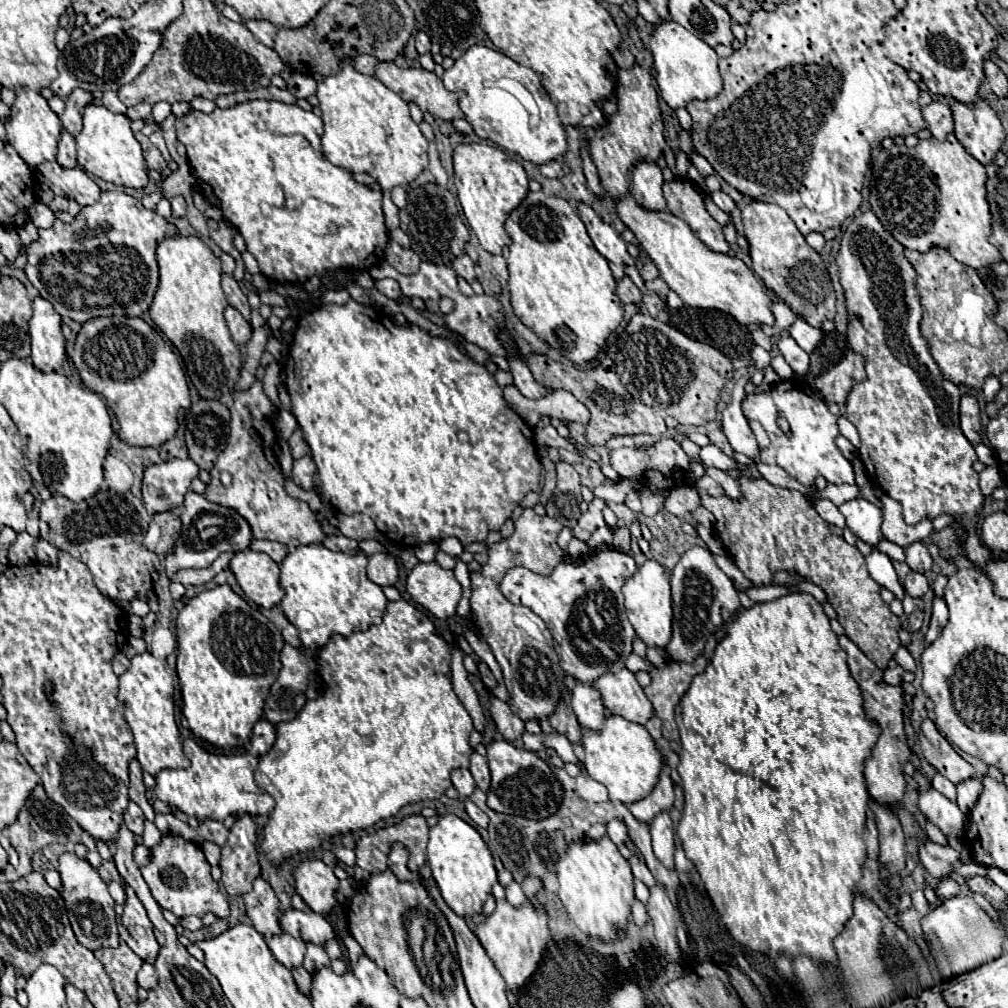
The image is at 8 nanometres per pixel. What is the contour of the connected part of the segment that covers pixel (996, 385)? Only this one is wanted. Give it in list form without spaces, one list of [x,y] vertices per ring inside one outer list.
[[[989,377],[989,379],[985,381],[985,385],[983,385],[985,399],[987,399],[987,401],[993,401],[999,389],[1001,389],[1001,383],[999,383],[999,379],[997,379],[997,377]]]

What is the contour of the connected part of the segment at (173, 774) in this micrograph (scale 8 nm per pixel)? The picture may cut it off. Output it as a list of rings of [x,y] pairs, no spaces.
[[[193,739],[183,741],[183,751],[185,757],[191,761],[189,769],[169,769],[159,771],[155,775],[153,793],[159,801],[199,821],[205,819],[223,821],[227,815],[243,815],[243,813],[269,815],[273,811],[275,801],[271,799],[271,795],[267,795],[253,783],[253,771],[257,769],[259,757],[251,757],[249,753],[217,755],[205,751]]]

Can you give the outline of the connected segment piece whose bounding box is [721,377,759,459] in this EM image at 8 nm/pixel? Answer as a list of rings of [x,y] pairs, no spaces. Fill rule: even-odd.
[[[741,377],[737,383],[735,383],[735,389],[731,393],[731,401],[727,403],[727,407],[723,409],[723,431],[731,443],[731,447],[735,451],[741,451],[745,453],[749,459],[755,459],[759,455],[759,447],[757,447],[757,441],[743,411],[741,411],[741,399],[745,397],[745,391],[743,391],[743,385],[747,383],[747,377]]]

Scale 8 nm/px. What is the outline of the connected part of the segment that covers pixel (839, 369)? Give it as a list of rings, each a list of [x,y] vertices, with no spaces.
[[[849,351],[839,365],[835,365],[823,377],[815,379],[815,389],[823,395],[827,403],[831,401],[843,405],[853,385],[859,381],[865,381],[865,359],[863,355]]]

